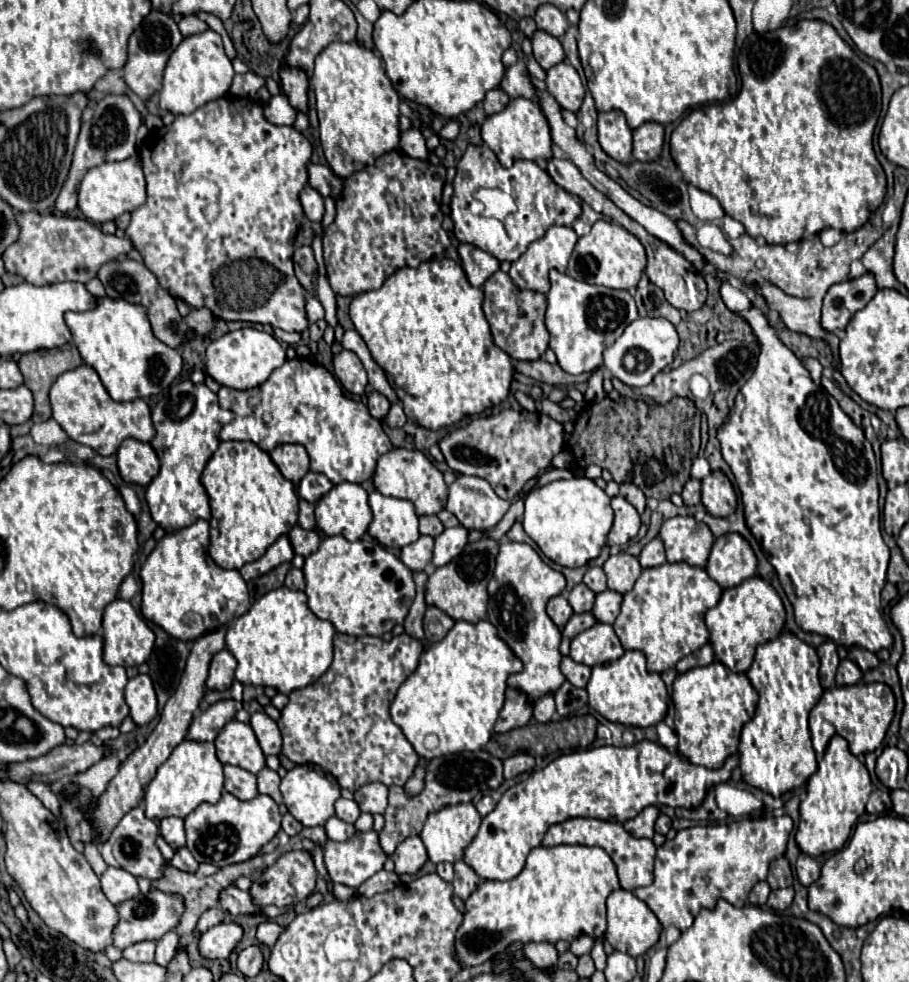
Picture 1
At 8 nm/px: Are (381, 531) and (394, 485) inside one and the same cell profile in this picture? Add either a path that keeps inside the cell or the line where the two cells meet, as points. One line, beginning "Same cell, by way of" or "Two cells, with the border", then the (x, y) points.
Two cells, with the border (373, 489), (388, 497), (412, 501), (419, 516)

